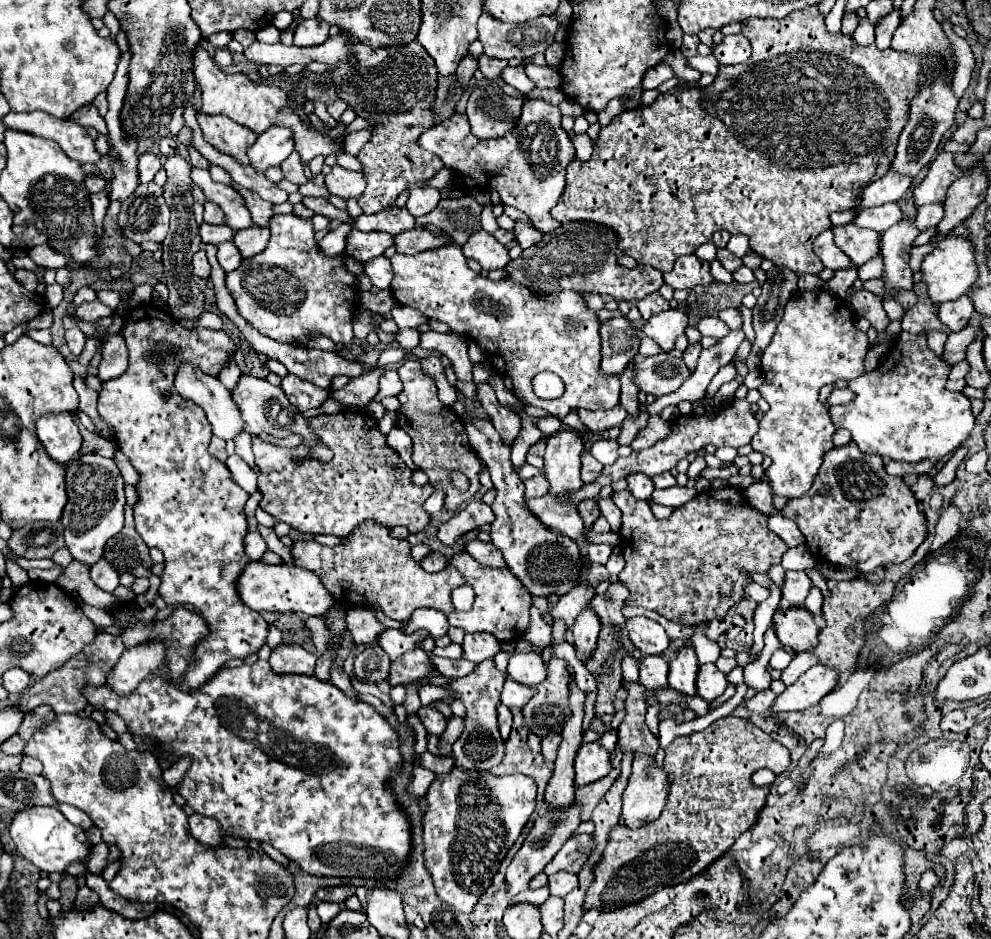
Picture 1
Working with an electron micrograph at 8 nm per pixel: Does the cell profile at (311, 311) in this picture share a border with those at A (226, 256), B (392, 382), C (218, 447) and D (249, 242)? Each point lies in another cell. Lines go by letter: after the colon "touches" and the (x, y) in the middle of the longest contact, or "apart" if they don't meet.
A: touches (235, 269)
B: apart
C: apart
D: touches (265, 246)

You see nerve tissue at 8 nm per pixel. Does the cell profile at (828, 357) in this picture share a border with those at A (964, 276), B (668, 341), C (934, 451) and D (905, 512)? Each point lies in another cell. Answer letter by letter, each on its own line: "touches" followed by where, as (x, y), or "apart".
A: apart
B: apart
C: touches (830, 419)
D: touches (815, 475)

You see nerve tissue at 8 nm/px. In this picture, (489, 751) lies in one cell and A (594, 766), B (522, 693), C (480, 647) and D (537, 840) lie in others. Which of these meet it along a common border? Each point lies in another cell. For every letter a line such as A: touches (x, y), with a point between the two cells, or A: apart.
A: apart
B: touches (502, 689)
C: touches (483, 660)
D: apart

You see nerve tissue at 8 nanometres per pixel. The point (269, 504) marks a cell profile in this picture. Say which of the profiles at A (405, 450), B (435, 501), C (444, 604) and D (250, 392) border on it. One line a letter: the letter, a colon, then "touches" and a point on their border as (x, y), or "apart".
A: touches (398, 454)
B: touches (424, 503)
C: touches (364, 521)
D: touches (320, 442)

